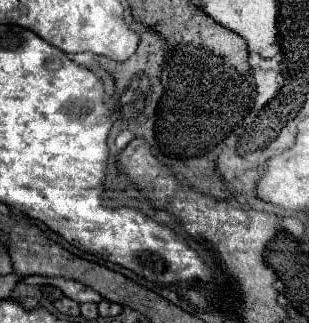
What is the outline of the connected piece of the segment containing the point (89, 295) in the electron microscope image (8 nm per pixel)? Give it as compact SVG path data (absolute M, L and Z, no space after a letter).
M30 275L23 278L23 281L30 285L51 285L59 287L63 291L64 296L77 301L77 303L99 303L103 297L99 293L95 293L93 289L77 283L77 281L71 281L71 279L61 279L61 277L45 277L39 275Z

